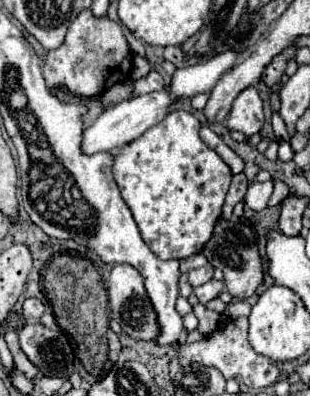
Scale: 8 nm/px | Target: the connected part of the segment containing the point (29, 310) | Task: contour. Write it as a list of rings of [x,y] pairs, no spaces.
[[[25,299],[23,303],[23,317],[29,321],[29,319],[39,319],[41,315],[45,313],[45,303],[41,299]]]

